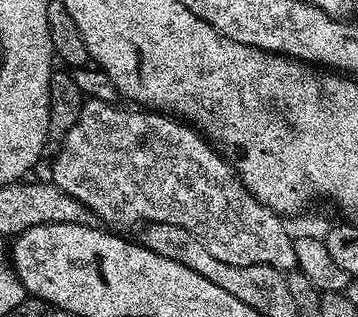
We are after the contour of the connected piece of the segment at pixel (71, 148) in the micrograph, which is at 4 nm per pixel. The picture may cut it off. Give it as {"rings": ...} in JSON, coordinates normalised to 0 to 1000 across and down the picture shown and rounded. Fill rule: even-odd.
{"rings":[[[237,312],[229,334],[229,360],[218,360],[218,385],[207,385],[207,397],[196,410],[196,423],[184,423],[184,435],[165,457],[168,483],[156,492],[156,508],[145,517],[142,577],[170,593],[184,612],[196,612],[207,625],[218,625],[218,637],[237,644],[257,669],[260,685],[279,691],[293,710],[324,713],[313,707],[380,707],[394,700],[464,700],[486,713],[508,713],[520,726],[531,726],[531,738],[542,738],[575,776],[575,789],[587,789],[587,801],[598,801],[598,814],[609,814],[617,826],[642,826],[642,839],[754,839],[774,845],[796,864],[827,845],[827,817],[821,814],[821,776],[816,773],[818,735],[804,735],[804,719],[791,691],[774,672],[757,669],[743,650],[732,650],[704,621],[687,596],[682,577],[659,558],[659,546],[648,539],[637,508],[612,489],[584,445],[567,438],[545,404],[466,363],[422,347],[369,347],[380,353],[355,353],[352,344],[335,341],[324,328],[299,328],[293,315]]]}

